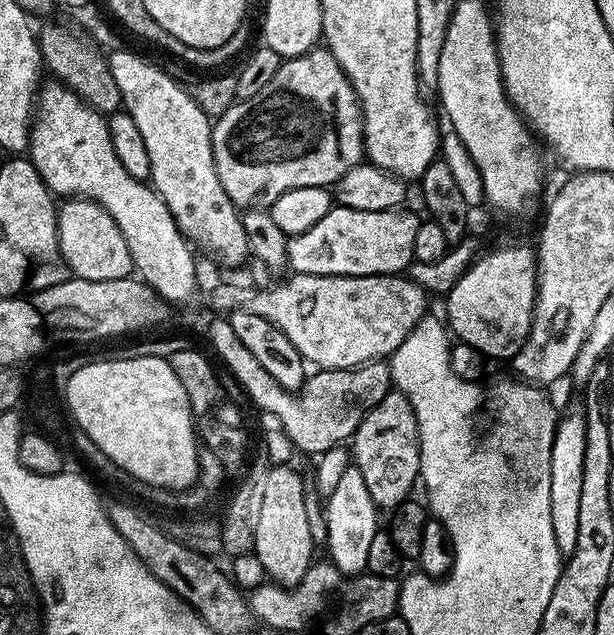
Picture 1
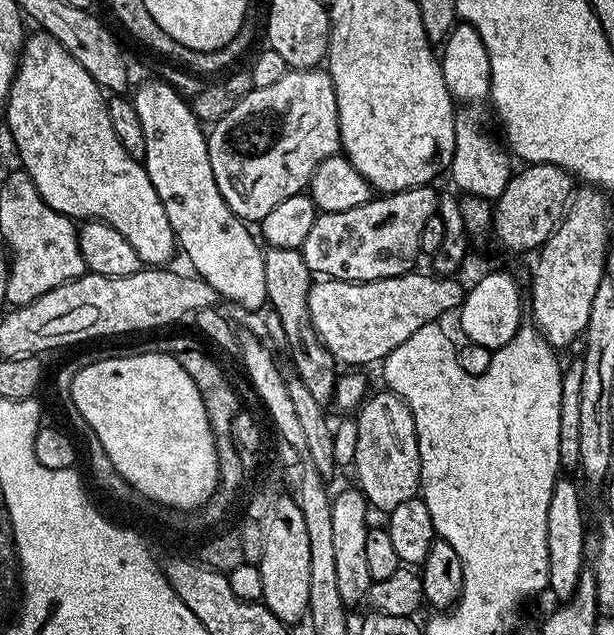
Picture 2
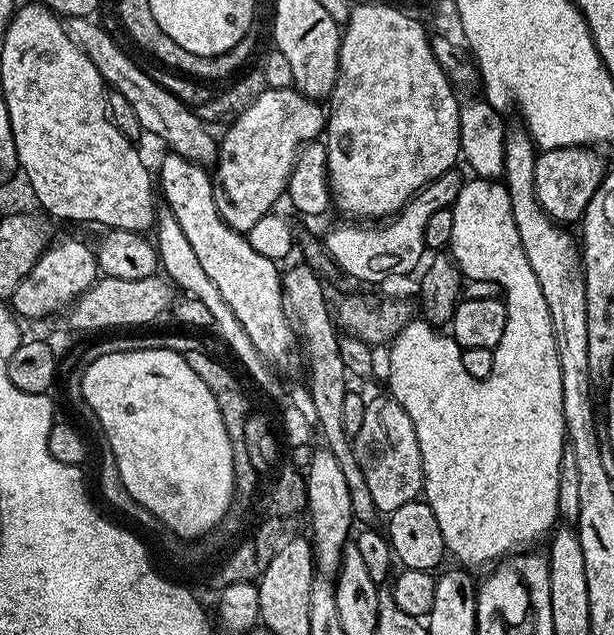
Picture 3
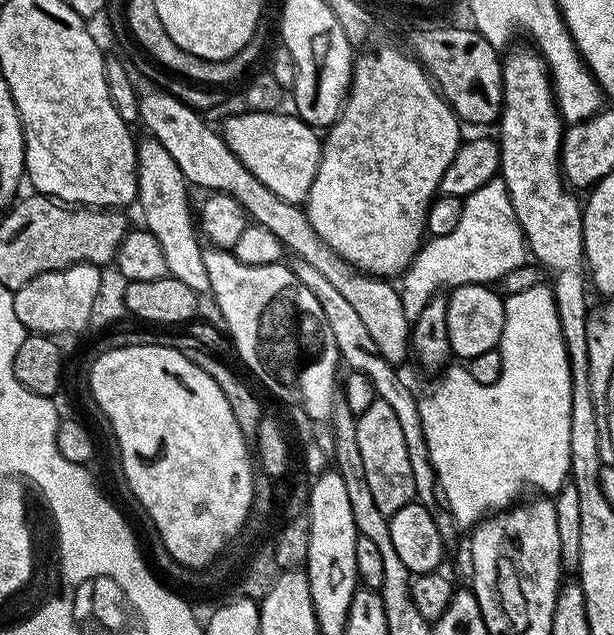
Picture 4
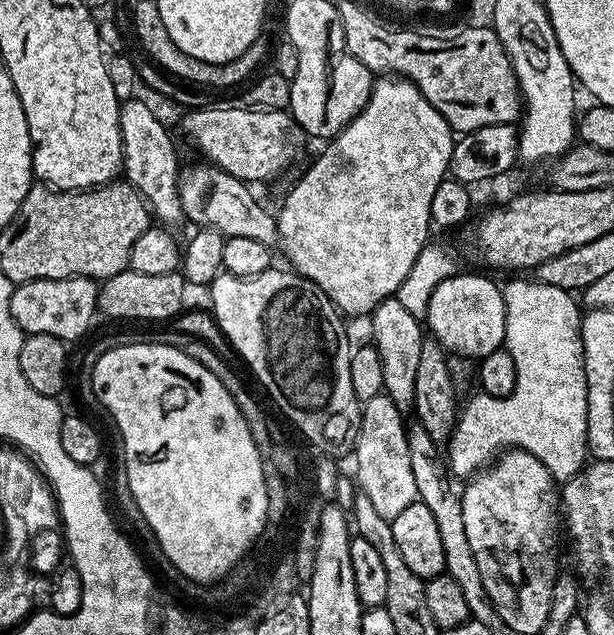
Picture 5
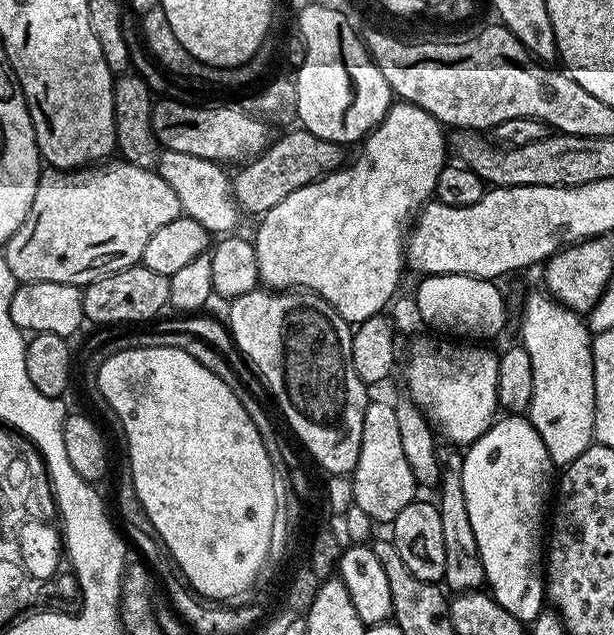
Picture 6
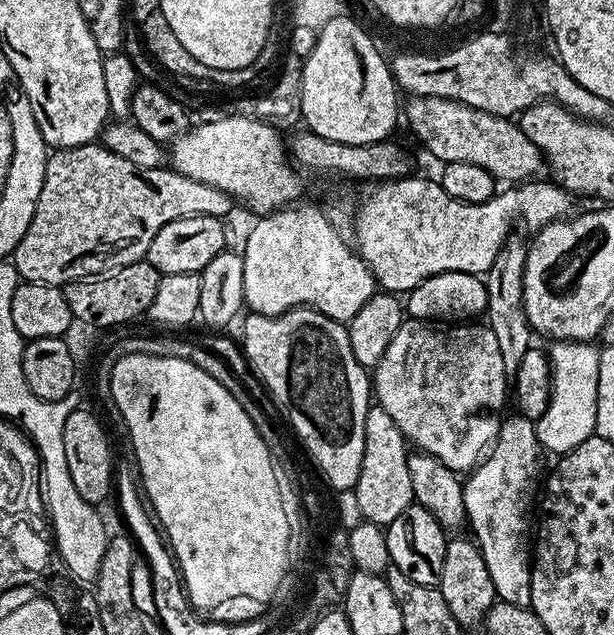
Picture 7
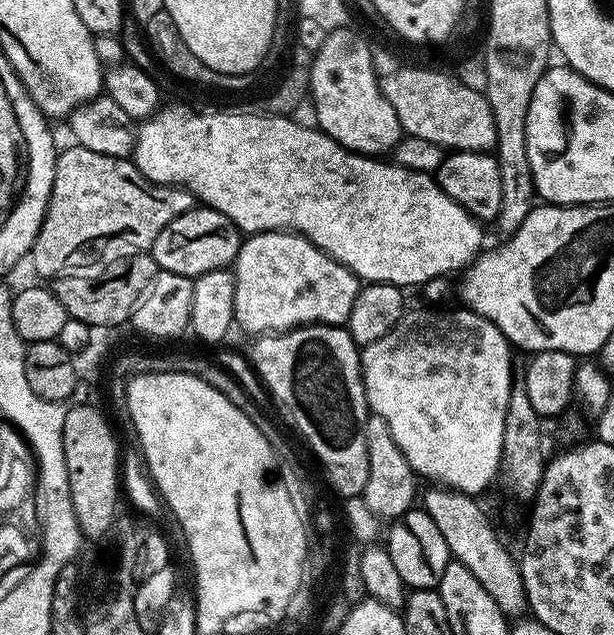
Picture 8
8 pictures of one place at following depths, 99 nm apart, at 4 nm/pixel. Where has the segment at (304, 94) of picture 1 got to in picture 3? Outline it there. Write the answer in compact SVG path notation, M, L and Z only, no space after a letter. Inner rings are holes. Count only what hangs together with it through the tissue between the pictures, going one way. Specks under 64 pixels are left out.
M295 87L264 89L257 100L223 129L214 165L214 202L220 218L235 232L247 233L258 218L269 215L288 191L288 180L296 157L305 144L313 143L325 131L326 112Z

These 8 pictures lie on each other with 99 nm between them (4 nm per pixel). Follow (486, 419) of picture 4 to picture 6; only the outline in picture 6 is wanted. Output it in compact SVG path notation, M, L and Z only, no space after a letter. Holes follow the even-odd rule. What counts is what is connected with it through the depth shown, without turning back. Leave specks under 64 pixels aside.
M547 295L540 300L540 316L552 316L552 320L540 320L540 328L536 328L536 332L528 332L528 340L522 344L530 354L532 373L536 376L532 383L532 402L528 405L527 415L538 430L542 442L546 442L546 450L553 465L566 466L594 443L593 333L571 308L557 306Z

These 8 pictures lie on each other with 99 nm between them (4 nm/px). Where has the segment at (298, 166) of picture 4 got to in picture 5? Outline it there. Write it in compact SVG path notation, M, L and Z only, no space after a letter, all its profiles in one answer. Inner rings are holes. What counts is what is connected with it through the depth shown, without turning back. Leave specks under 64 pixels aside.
M193 108L185 111L180 128L201 152L205 161L234 174L245 182L272 180L280 176L296 160L304 148L306 133L287 111L269 112L262 108Z

